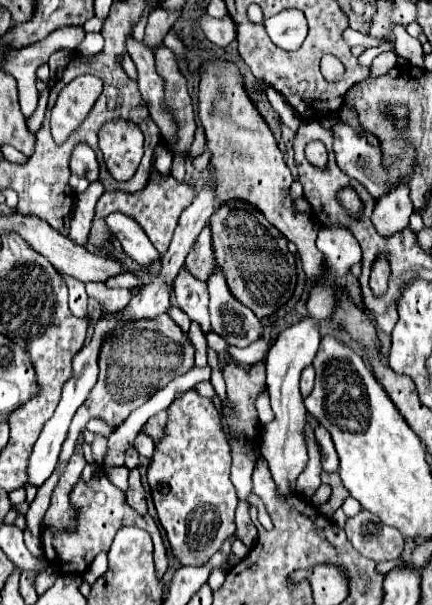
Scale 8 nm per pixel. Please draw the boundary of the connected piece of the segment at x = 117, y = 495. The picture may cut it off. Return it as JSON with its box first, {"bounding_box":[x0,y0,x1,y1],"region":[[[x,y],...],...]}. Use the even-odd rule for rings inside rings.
{"bounding_box":[42,476,168,576],"region":[[[92,476],[88,482],[84,482],[82,478],[78,480],[78,484],[72,488],[70,492],[70,500],[78,506],[80,516],[78,516],[78,528],[74,532],[66,532],[66,534],[46,534],[46,538],[42,538],[42,546],[44,546],[44,556],[48,558],[48,562],[60,570],[60,572],[86,572],[86,568],[92,564],[92,560],[110,548],[116,532],[122,526],[138,526],[142,530],[148,530],[154,542],[154,560],[156,560],[156,570],[158,576],[162,576],[166,572],[168,560],[166,560],[166,548],[160,536],[160,530],[156,526],[156,522],[152,520],[150,514],[140,516],[138,512],[134,512],[124,498],[124,492],[110,484],[110,480],[106,480],[106,476]]]}

